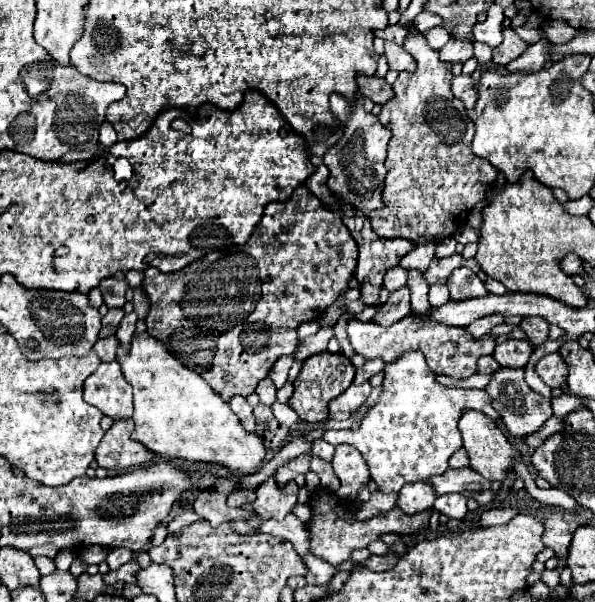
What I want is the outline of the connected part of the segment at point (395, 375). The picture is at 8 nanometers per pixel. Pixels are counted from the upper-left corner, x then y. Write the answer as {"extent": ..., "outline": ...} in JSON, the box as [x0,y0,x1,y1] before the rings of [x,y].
{"extent":[322,351,500,493],"outline":[[[408,351],[384,367],[382,393],[360,427],[354,431],[326,429],[322,439],[332,445],[354,445],[364,455],[378,489],[382,493],[398,493],[406,483],[428,481],[448,469],[450,455],[462,447],[458,419],[464,409],[478,409],[494,421],[500,417],[492,411],[492,399],[484,389],[444,387],[422,361],[422,353]]]}

